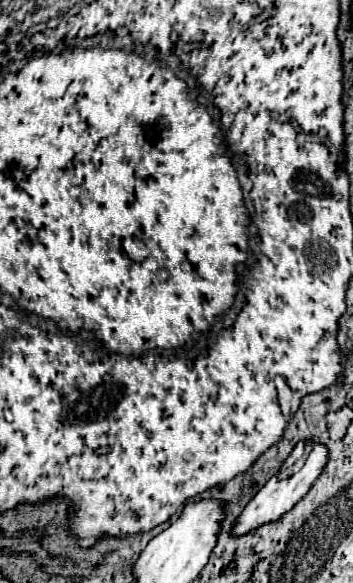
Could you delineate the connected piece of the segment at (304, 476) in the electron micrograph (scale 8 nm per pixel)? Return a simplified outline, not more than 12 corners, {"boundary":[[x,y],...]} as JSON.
{"boundary":[[300,440],[234,534],[278,520],[312,488],[328,448]]}

